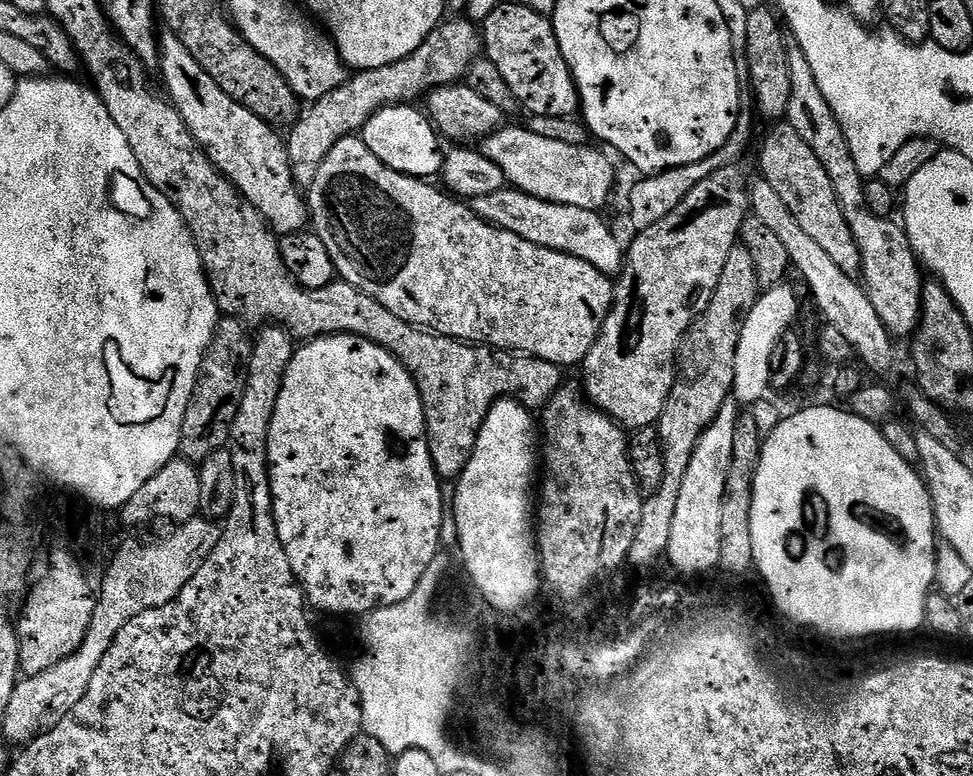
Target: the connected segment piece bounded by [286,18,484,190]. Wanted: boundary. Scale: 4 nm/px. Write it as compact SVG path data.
M448 18L431 32L426 38L426 42L422 42L422 46L418 46L418 50L414 50L414 54L402 58L402 62L390 62L390 66L378 66L378 70L353 71L348 80L342 82L342 86L338 86L338 90L330 90L330 94L311 101L301 111L296 123L291 125L289 132L292 133L287 133L286 136L292 181L296 183L297 189L311 188L314 178L318 178L318 166L322 166L326 154L342 138L360 134L366 124L374 118L374 114L378 114L383 108L393 104L411 105L419 96L427 97L436 88L461 83L467 77L470 66L475 60L481 59L483 52L484 37L477 25L467 18L461 18L461 20Z

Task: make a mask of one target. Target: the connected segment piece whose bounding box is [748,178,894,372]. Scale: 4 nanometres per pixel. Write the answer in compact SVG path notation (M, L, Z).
M762 178L753 179L748 190L748 202L751 215L758 217L780 239L782 246L786 246L791 267L795 271L797 268L801 278L808 283L808 288L824 315L823 323L842 333L842 338L850 342L855 359L860 359L859 363L865 369L873 368L876 372L890 371L894 338L888 333L886 326L882 326L882 318L878 318L877 312L874 311L874 305L864 292L863 283L838 270L838 265L822 251L822 246L815 244L804 233L802 226L798 226L794 214L790 214L790 206L782 202L781 196L774 191L774 186L770 186L770 182Z

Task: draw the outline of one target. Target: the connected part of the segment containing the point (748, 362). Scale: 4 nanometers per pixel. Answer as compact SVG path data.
M789 283L765 289L743 323L734 358L733 399L742 406L751 406L765 399L770 392L770 361L782 334L791 331L798 316L798 296Z

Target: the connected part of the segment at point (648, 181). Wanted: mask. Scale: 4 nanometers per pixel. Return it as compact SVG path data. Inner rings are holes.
M741 89L738 125L735 126L733 134L730 134L730 138L727 139L726 146L720 147L709 158L691 163L690 166L672 168L670 171L641 177L640 181L631 188L628 196L628 210L630 212L630 222L634 226L633 229L635 231L644 231L649 229L650 226L656 225L662 218L666 218L666 215L670 214L670 211L674 210L675 206L680 205L682 198L699 182L708 178L710 174L714 174L716 170L724 169L728 165L737 163L752 138L754 118L756 119L756 111L751 89Z

